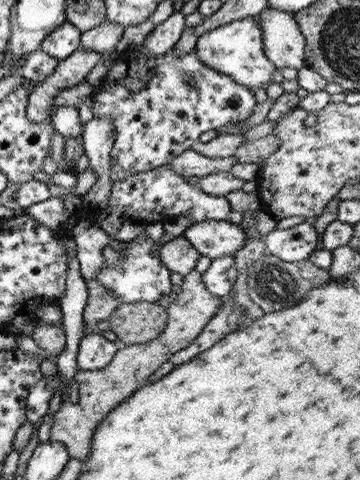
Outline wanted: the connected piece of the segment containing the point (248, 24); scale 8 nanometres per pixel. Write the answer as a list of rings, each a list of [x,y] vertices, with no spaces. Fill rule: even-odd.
[[[245,16],[239,20],[232,20],[200,34],[194,45],[194,51],[207,68],[232,78],[237,84],[249,90],[265,89],[271,82],[273,72],[277,69],[263,54],[262,32],[256,16]]]

